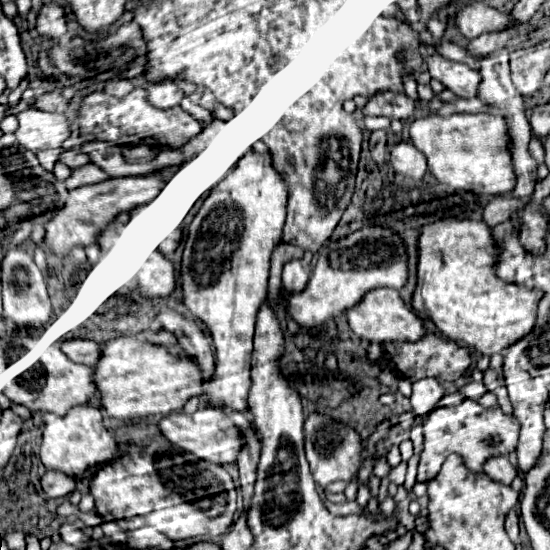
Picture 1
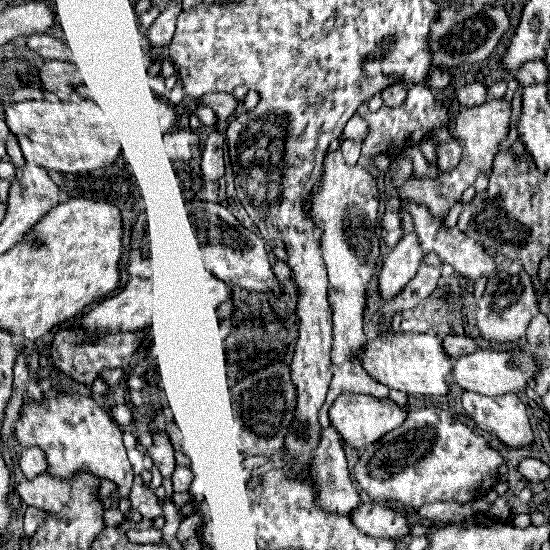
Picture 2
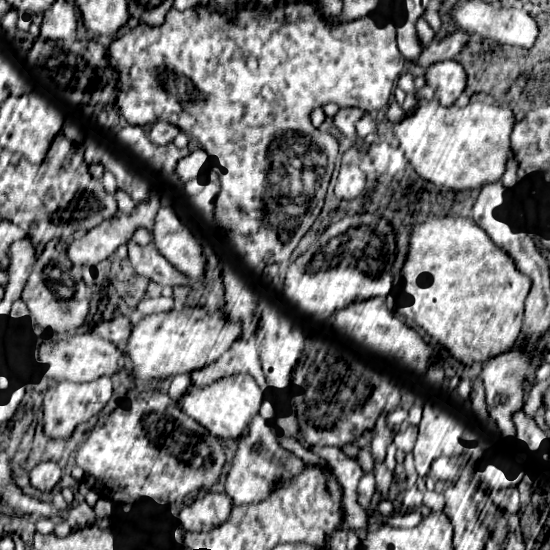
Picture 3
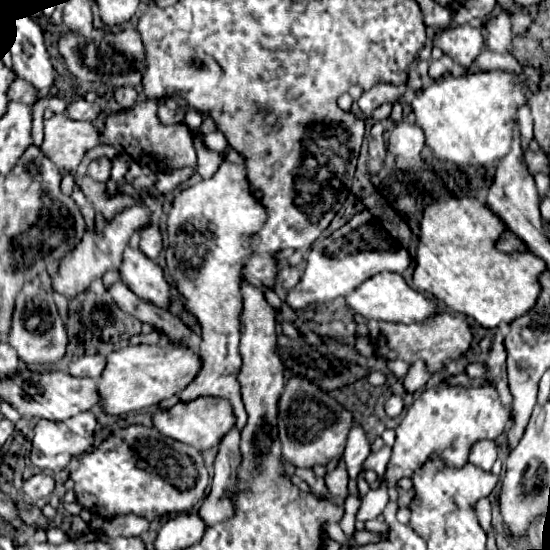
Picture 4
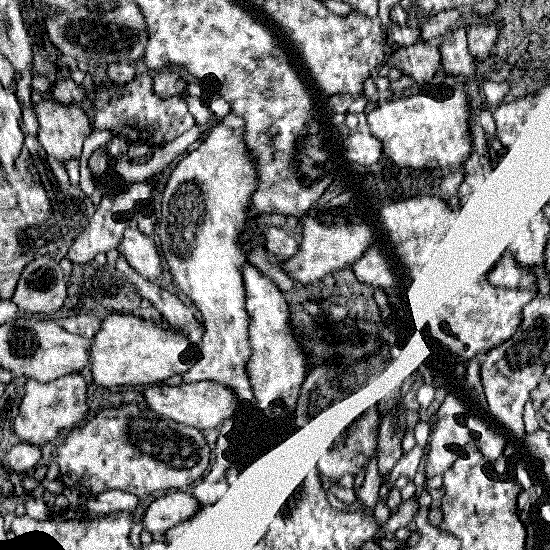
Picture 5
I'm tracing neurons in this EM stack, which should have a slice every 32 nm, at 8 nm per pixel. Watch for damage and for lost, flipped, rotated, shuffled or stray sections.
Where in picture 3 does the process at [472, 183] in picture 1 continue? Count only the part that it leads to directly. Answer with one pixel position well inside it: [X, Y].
[468, 148]

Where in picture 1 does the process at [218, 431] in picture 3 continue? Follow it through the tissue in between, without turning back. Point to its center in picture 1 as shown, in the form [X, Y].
[211, 436]

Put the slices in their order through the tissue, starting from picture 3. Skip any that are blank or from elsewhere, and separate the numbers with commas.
3, 2, 4, 5, 1

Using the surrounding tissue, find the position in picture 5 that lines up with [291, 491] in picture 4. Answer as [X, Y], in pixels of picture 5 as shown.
[324, 509]

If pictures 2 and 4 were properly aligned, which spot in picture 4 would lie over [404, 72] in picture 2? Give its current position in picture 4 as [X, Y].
[166, 88]

